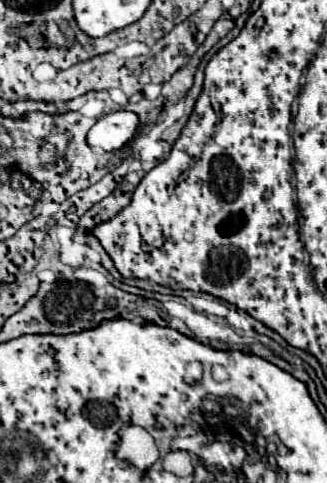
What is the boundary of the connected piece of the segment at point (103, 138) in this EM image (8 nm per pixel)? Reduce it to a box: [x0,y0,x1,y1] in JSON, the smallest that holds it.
[87,111,139,151]

